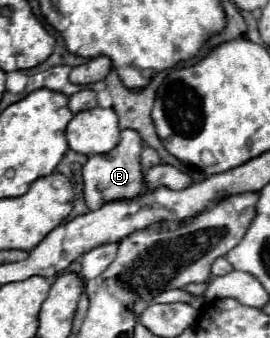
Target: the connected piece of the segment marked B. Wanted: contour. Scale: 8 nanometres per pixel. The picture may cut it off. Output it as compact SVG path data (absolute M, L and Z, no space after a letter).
M122 130L122 138L116 148L108 154L94 154L82 168L84 176L84 198L90 210L98 210L106 202L114 200L132 200L142 192L142 168L140 168L140 154L142 154L142 138L136 130Z

